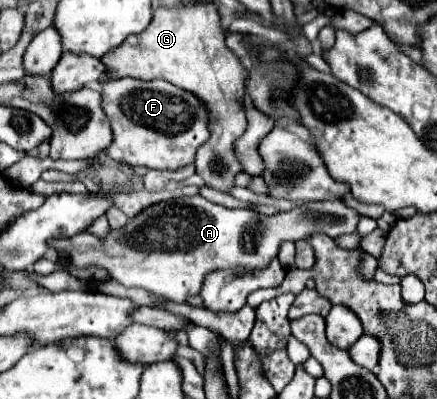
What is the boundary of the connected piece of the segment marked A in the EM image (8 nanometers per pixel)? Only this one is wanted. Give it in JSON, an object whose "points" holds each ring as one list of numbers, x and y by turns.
{"points":[[195,195,151,205,133,221,127,221,123,229,113,229,103,243,81,231,69,241,53,241,53,247,65,253,75,267,105,267,109,275,125,287,141,287,153,295,185,303,189,297,199,295,203,281,211,271,231,269,237,275,261,271,279,255,281,243,285,241,295,243,315,233,325,233,329,237,355,233,357,215,359,213,347,207,343,199,313,201,291,211,263,215,253,209,227,209]]}

